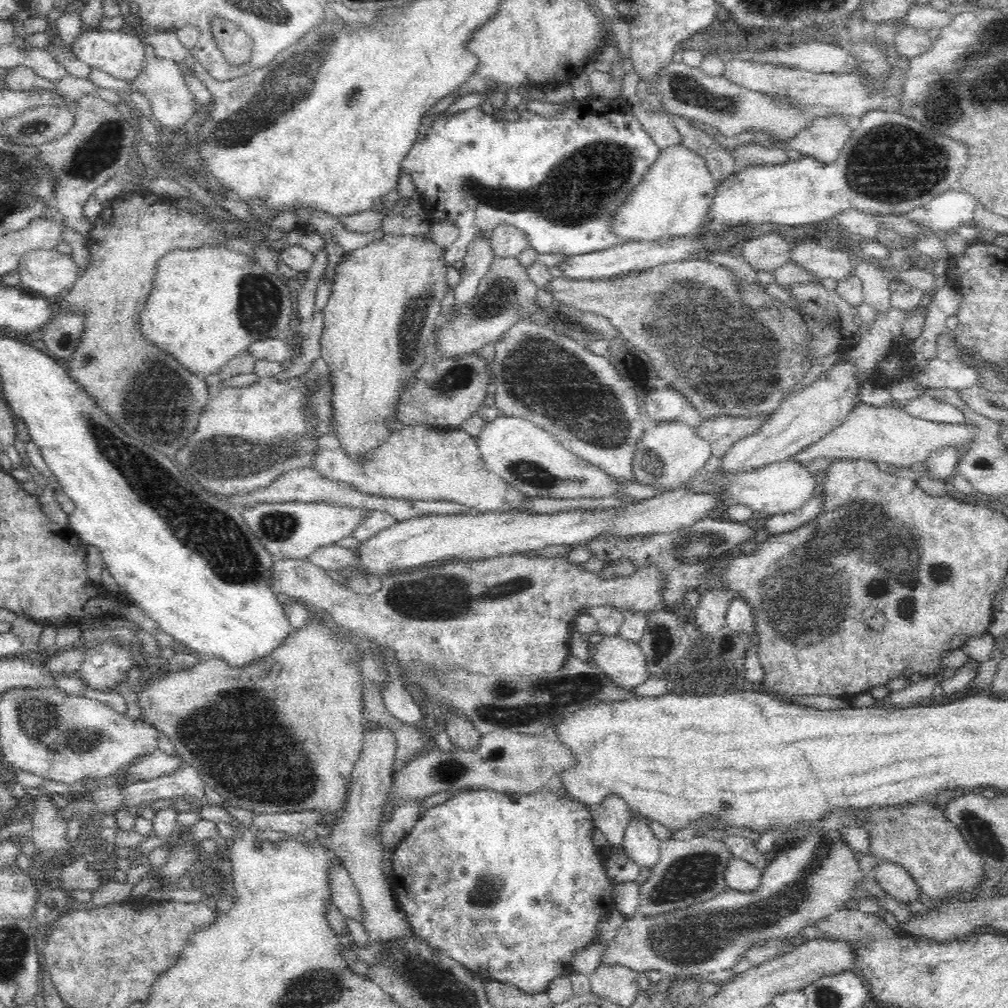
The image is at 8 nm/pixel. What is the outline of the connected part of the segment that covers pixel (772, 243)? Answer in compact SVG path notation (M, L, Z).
M766 234L757 236L744 244L742 256L745 258L756 272L773 273L786 262L790 262L792 254L792 244L788 244L782 236L778 234Z

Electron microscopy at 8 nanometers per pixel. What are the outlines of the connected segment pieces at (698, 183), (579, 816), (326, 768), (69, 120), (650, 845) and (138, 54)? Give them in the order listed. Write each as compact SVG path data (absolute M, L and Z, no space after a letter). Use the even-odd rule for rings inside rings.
M681 144L664 148L656 163L648 168L642 180L629 192L625 203L613 212L613 233L629 242L684 237L702 224L710 212L714 196L716 186L704 158Z
M474 788L462 791L444 804L426 810L424 816L393 850L392 873L388 877L396 898L406 913L411 932L484 980L509 983L527 994L546 993L554 978L568 975L574 953L596 940L596 924L615 908L615 885L608 878L603 865L605 851L592 843L592 832L595 830L592 815L594 811L588 807L584 809L582 805L584 802L576 804L568 799L559 799L556 791L549 788L542 788L528 796L496 792L489 788Z
M318 614L308 628L302 626L296 629L296 632L292 632L280 647L270 652L267 657L258 659L248 666L234 667L218 657L202 658L196 666L188 670L178 672L170 670L166 674L150 678L148 682L140 681L133 689L137 694L142 718L164 732L174 744L176 753L183 762L191 765L202 777L205 786L220 794L226 802L230 802L230 806L243 808L254 814L318 810L326 815L338 816L345 808L356 760L364 744L363 708L365 706L362 696L364 685L362 684L361 657L362 651L351 632L344 627L337 628L329 618Z
M44 104L24 110L22 114L3 123L1 134L10 137L17 144L40 146L54 140L61 140L74 126L74 111Z
M634 816L624 832L622 850L638 866L654 868L660 858L660 842L650 831L648 820Z
M98 28L84 29L76 38L72 50L76 57L93 69L100 69L116 79L134 82L144 69L145 39L136 31L125 34L122 31L100 31Z

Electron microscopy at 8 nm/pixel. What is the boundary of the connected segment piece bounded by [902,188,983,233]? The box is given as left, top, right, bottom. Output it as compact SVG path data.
M954 188L930 200L922 208L902 215L920 223L924 230L944 233L952 232L964 224L973 224L974 212L981 207L982 203L974 195Z

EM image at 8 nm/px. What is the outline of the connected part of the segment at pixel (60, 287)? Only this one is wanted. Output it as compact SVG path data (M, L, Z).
M38 248L22 256L17 271L22 288L28 288L50 299L61 297L70 291L82 269L70 254Z

